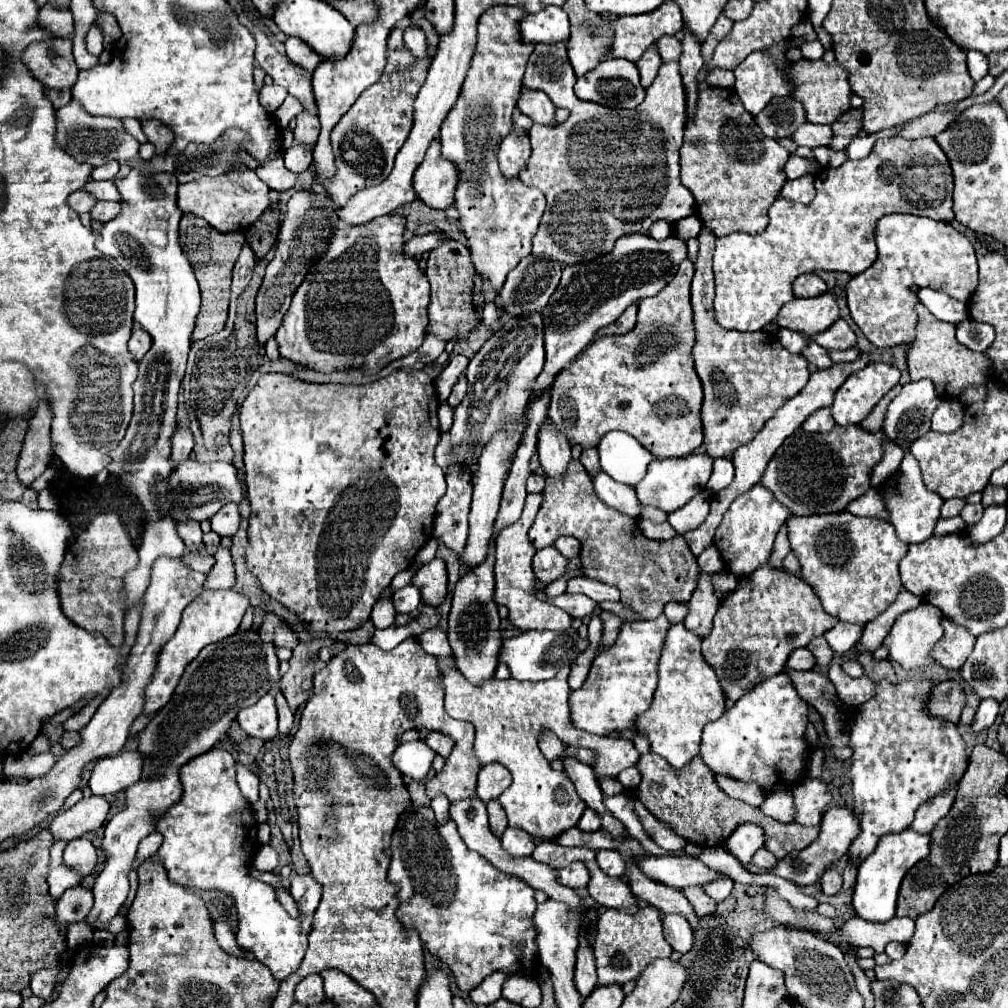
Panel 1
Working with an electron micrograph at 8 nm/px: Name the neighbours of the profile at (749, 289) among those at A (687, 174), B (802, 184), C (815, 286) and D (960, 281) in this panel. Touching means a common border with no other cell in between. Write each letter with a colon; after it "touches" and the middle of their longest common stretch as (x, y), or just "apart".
A: touches (749, 233)
B: touches (799, 201)
C: touches (796, 278)
D: touches (893, 213)

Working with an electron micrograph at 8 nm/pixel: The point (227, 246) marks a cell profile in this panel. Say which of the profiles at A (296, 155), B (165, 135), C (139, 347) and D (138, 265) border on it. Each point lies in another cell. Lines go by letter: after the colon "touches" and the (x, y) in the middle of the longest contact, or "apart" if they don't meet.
A: apart
B: apart
C: apart
D: touches (194, 275)

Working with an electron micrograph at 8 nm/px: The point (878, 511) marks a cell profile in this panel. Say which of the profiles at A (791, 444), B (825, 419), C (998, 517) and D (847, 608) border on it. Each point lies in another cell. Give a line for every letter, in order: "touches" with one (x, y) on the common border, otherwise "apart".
A: touches (858, 497)
B: apart
C: apart
D: touches (865, 516)

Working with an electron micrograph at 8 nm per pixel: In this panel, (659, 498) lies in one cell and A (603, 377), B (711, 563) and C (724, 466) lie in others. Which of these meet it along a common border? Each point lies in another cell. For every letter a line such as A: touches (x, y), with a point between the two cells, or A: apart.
A: touches (673, 458)
B: apart
C: touches (710, 474)

